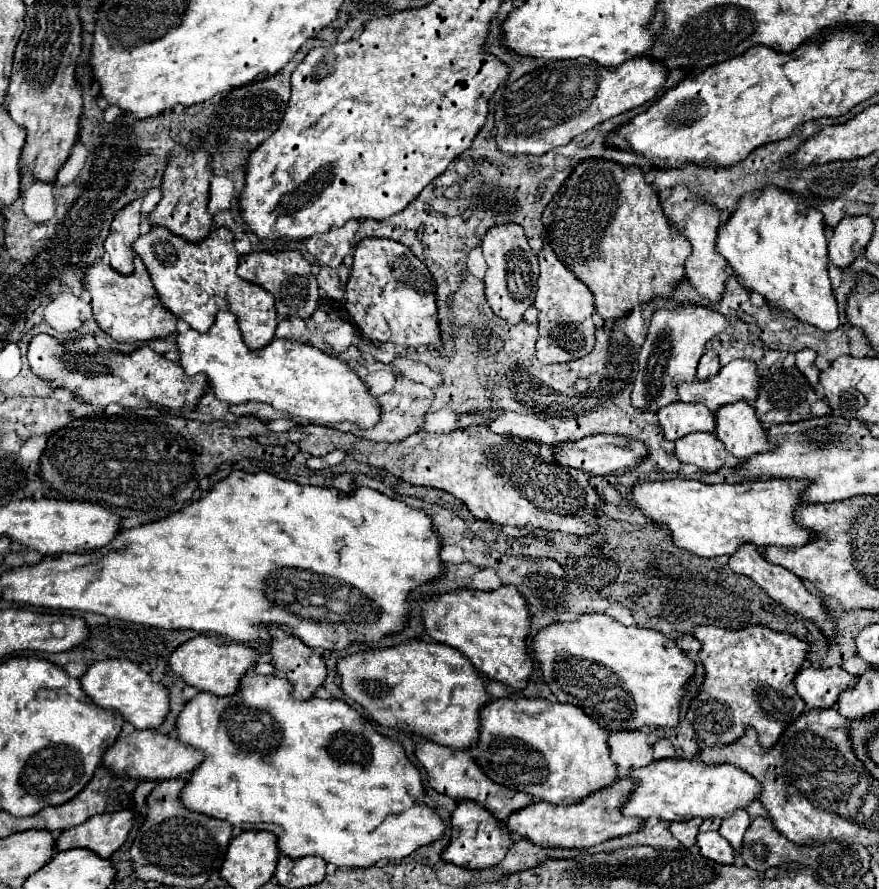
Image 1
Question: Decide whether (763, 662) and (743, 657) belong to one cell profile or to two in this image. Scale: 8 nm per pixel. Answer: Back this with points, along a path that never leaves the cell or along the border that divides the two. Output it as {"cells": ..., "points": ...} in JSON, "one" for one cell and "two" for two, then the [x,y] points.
{"cells":"one","points":[[753,655]]}

